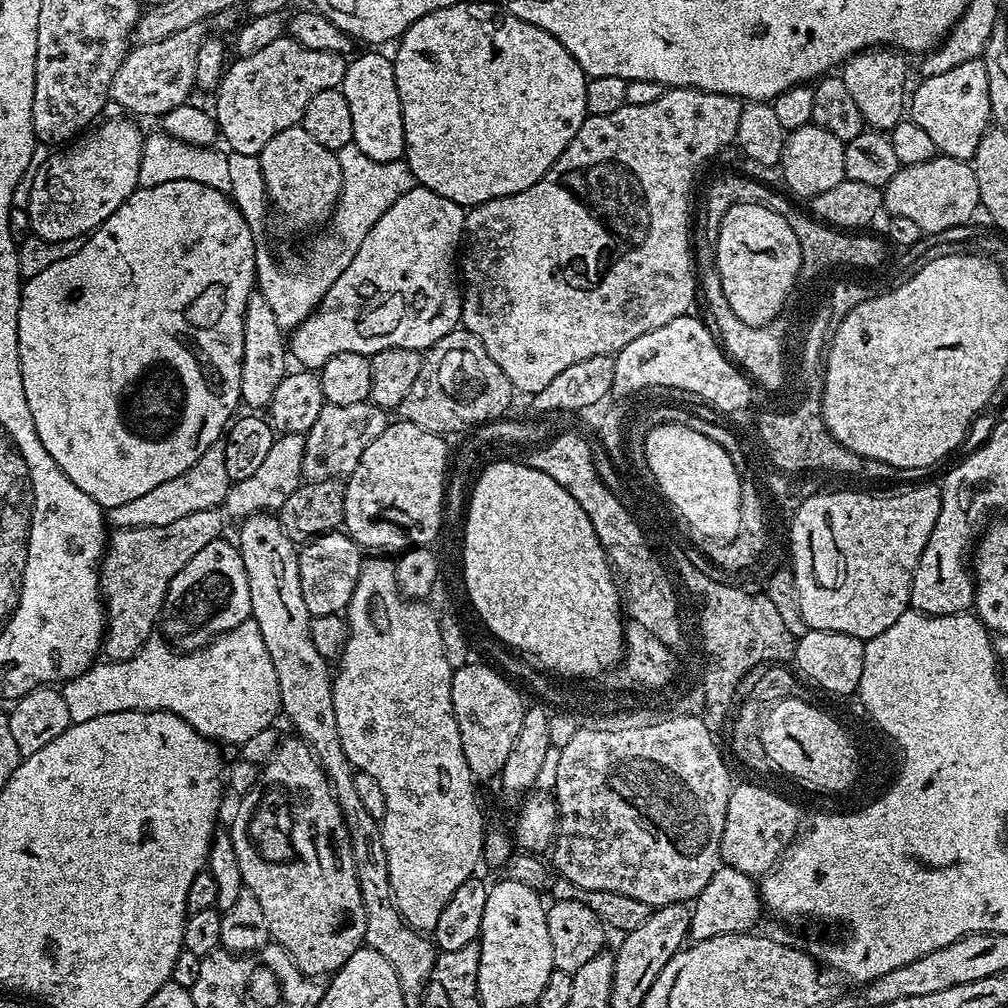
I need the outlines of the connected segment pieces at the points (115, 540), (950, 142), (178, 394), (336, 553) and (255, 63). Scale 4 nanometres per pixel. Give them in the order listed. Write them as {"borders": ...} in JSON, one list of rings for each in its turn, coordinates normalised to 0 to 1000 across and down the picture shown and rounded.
{"borders":[[[[217,503],[196,506],[175,518],[144,524],[118,524],[110,529],[97,564],[99,585],[105,596],[105,632],[102,650],[108,656],[128,655],[153,630],[163,606],[169,577],[208,538],[219,535],[224,512]]],[[[975,59],[954,62],[938,73],[916,76],[903,95],[903,117],[927,140],[930,152],[963,160],[970,143],[985,122],[982,77]]],[[[188,179],[161,181],[161,185],[136,186],[135,189],[129,192],[129,196],[125,196],[125,200],[121,200],[121,204],[117,204],[117,208],[113,208],[113,212],[109,212],[109,216],[102,218],[98,226],[84,237],[83,243],[75,252],[70,252],[67,256],[63,256],[60,260],[47,264],[46,268],[37,274],[23,279],[20,287],[20,307],[18,308],[18,351],[22,367],[22,387],[26,387],[26,403],[30,403],[30,411],[34,415],[38,435],[42,438],[42,442],[46,442],[50,454],[54,454],[56,461],[66,470],[69,478],[73,478],[73,482],[77,482],[77,486],[89,490],[89,494],[93,494],[93,498],[97,498],[100,504],[106,506],[121,502],[122,499],[130,498],[133,494],[139,494],[141,490],[148,489],[161,478],[177,474],[179,470],[192,462],[196,458],[196,454],[200,454],[200,450],[204,450],[208,441],[215,439],[223,432],[228,418],[235,412],[234,404],[239,404],[240,401],[238,384],[240,383],[240,355],[242,354],[242,313],[246,307],[246,297],[254,282],[256,239],[253,237],[255,238],[255,235],[249,224],[244,220],[236,203],[228,197],[227,191],[212,188],[212,185],[200,185],[200,181],[188,181]]],[[[344,527],[324,528],[321,532],[313,532],[297,545],[298,576],[300,593],[304,596],[304,605],[309,611],[338,610],[344,604],[351,583],[355,581],[355,571],[359,559],[359,545]]],[[[289,38],[273,40],[268,42],[268,46],[260,46],[260,50],[231,61],[231,63],[229,61],[225,64],[217,86],[212,91],[214,126],[229,150],[253,156],[257,156],[264,141],[268,141],[272,133],[280,133],[280,129],[295,126],[301,120],[304,105],[308,105],[308,97],[312,97],[312,93],[319,93],[319,89],[337,87],[345,68],[342,57],[338,53],[308,50]]]]}

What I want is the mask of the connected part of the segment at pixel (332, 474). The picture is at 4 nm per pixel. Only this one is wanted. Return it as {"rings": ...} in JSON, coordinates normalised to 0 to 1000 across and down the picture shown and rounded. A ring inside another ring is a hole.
{"rings":[[[322,399],[315,417],[304,430],[303,450],[300,458],[302,476],[323,478],[337,476],[349,471],[355,462],[363,442],[379,431],[387,420],[386,410],[368,399],[351,399],[351,403],[335,403]]]}

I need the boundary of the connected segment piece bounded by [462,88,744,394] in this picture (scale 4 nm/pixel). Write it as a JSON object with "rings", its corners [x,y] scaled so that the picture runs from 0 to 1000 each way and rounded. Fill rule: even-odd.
{"rings":[[[663,87],[657,93],[657,97],[653,97],[653,101],[644,101],[642,105],[629,105],[622,102],[613,109],[609,109],[609,113],[583,115],[577,121],[573,133],[569,133],[569,137],[562,145],[560,152],[549,161],[546,169],[542,169],[542,173],[538,178],[530,181],[530,185],[526,185],[509,194],[499,194],[493,198],[487,198],[481,202],[473,202],[463,207],[460,215],[462,245],[458,250],[458,321],[459,324],[469,329],[476,336],[476,339],[482,343],[482,351],[486,351],[486,355],[490,355],[490,359],[494,359],[494,363],[498,363],[498,371],[502,371],[502,375],[506,375],[509,386],[513,390],[524,389],[524,391],[531,391],[541,387],[542,383],[558,370],[558,367],[564,366],[565,363],[577,359],[578,356],[589,355],[590,352],[606,353],[616,349],[621,342],[629,339],[629,335],[637,335],[637,331],[645,331],[645,327],[653,327],[653,323],[661,323],[661,319],[680,313],[686,307],[683,305],[686,304],[687,297],[692,294],[692,278],[690,282],[690,274],[687,271],[687,186],[690,183],[690,174],[693,173],[694,166],[701,159],[708,158],[722,142],[725,144],[729,140],[730,130],[732,129],[732,117],[736,113],[737,108],[738,103],[728,95],[701,91],[695,87]]]}

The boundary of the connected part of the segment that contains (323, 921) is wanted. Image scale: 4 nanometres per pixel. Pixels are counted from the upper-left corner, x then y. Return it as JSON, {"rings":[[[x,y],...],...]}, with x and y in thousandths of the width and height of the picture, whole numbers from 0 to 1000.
{"rings":[[[286,734],[238,792],[228,828],[243,882],[256,891],[264,907],[269,932],[282,939],[296,962],[311,970],[328,969],[345,953],[347,946],[361,937],[363,899],[353,866],[345,817],[317,753],[303,735]]]}

